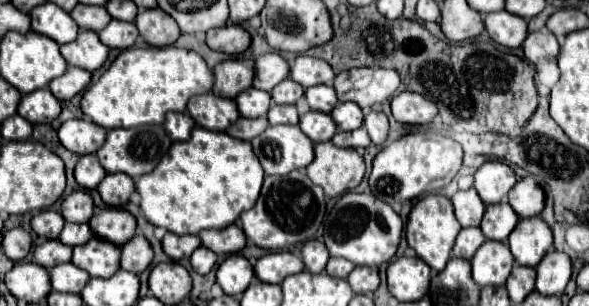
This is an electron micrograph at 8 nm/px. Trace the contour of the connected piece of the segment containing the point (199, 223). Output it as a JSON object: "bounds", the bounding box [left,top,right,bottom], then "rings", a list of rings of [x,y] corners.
{"bounds":[136,127,264,235],"rings":[[[194,127],[188,141],[172,143],[162,163],[152,173],[138,179],[136,191],[142,197],[140,209],[146,219],[176,235],[196,235],[204,229],[222,229],[234,223],[242,211],[254,207],[264,171],[248,141],[234,139],[226,133]]]}

